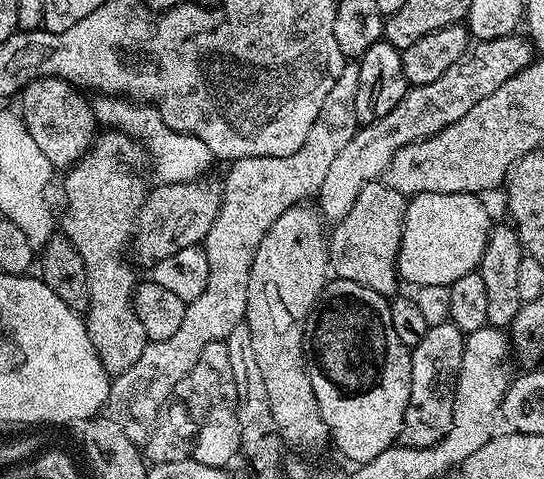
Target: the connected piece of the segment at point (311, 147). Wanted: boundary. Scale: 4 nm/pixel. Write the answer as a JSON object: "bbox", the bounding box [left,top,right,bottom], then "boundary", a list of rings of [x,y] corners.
{"bbox":[107,63,359,446],"boundary":[[[346,63],[343,74],[339,74],[339,82],[335,82],[331,94],[327,94],[323,110],[319,110],[319,118],[315,118],[315,126],[311,126],[311,134],[307,134],[307,142],[303,142],[295,154],[239,158],[228,165],[229,173],[223,179],[221,189],[221,209],[203,242],[209,267],[203,294],[186,303],[183,323],[171,338],[150,340],[131,370],[118,372],[112,377],[107,412],[131,442],[139,446],[148,442],[153,427],[168,405],[165,403],[169,396],[171,400],[177,384],[183,382],[187,370],[195,366],[199,354],[203,354],[203,346],[225,341],[231,330],[244,321],[247,282],[251,278],[255,252],[281,214],[316,197],[331,162],[339,155],[339,150],[351,142],[359,127],[355,114],[355,94],[358,91],[359,63]]]}

